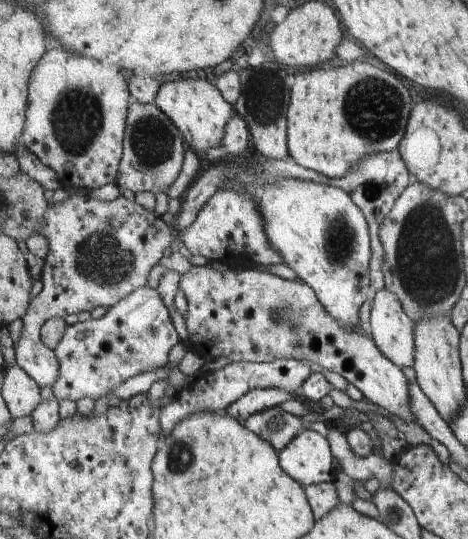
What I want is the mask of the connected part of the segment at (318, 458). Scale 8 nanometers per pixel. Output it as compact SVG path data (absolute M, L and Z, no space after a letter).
M313 429L299 433L279 456L283 470L305 488L336 480L330 440Z

